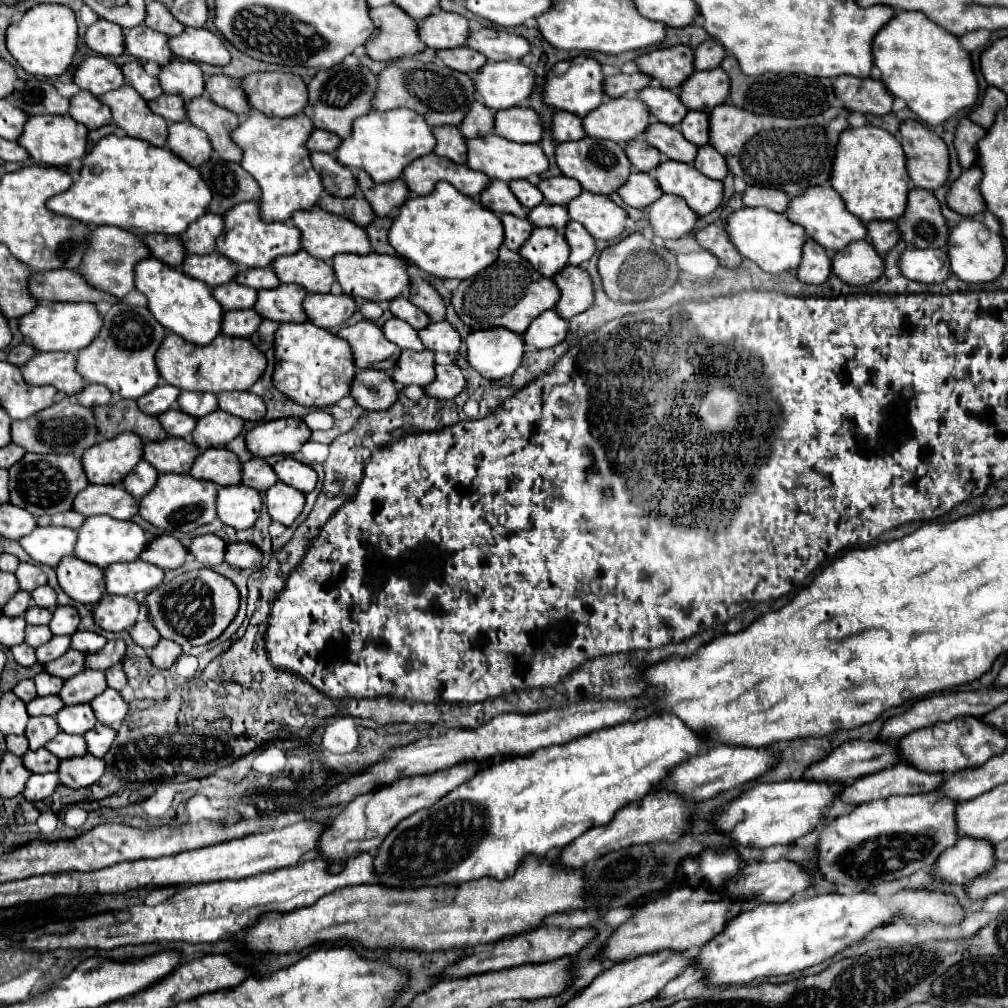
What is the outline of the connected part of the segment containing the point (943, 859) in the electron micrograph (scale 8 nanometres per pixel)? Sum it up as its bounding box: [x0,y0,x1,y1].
[932,838,994,884]

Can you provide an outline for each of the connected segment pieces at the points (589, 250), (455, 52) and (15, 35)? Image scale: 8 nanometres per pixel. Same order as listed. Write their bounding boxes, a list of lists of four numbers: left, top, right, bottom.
[[564,222,596,264],[438,46,488,74],[6,4,78,76]]

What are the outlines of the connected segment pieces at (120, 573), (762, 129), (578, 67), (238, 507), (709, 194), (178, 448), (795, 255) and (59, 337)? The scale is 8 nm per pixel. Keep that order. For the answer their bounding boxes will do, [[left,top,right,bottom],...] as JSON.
[[104,560,164,596],[710,104,850,196],[544,56,606,116],[218,486,262,530],[654,160,724,216],[144,438,200,474],[726,208,808,274],[20,302,102,354]]

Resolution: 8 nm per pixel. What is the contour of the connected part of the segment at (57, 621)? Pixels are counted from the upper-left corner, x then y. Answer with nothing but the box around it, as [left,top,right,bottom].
[50,606,80,636]

